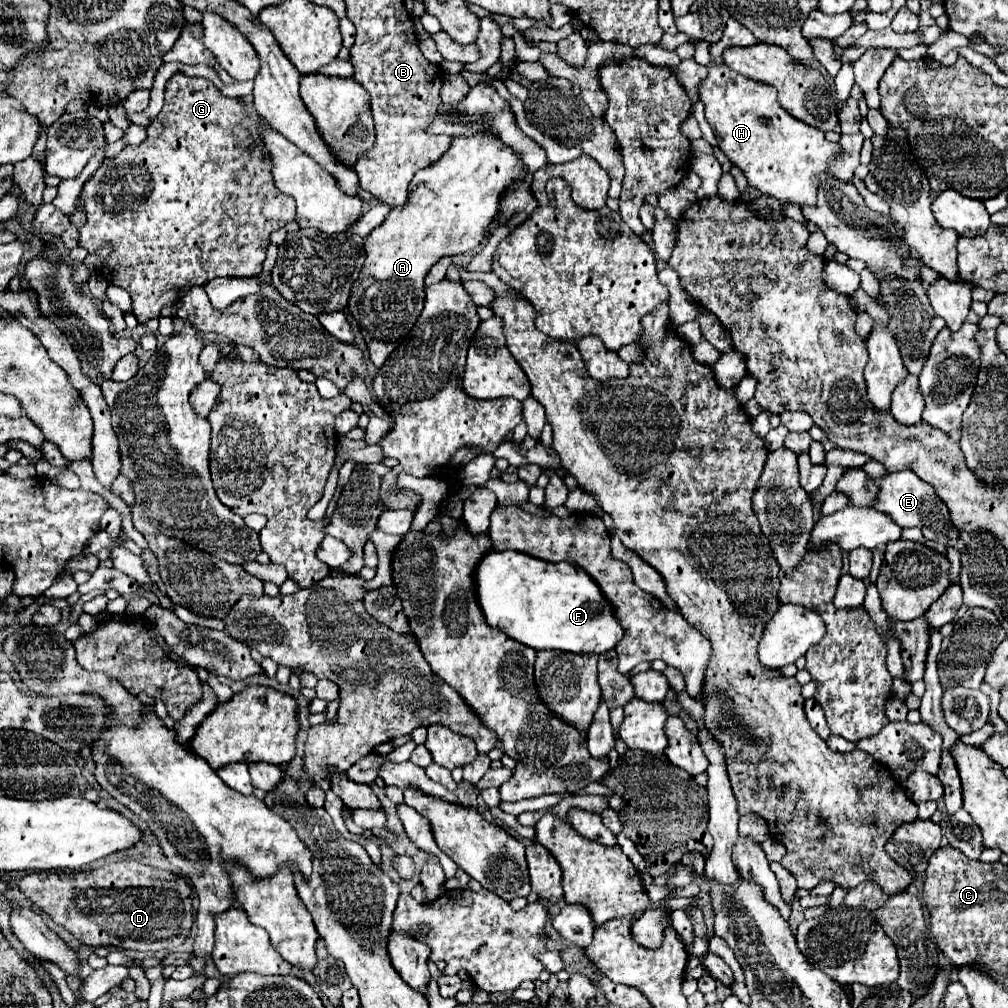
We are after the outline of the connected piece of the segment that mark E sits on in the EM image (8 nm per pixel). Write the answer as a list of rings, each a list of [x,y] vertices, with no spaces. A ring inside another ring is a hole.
[[[911,470],[887,472],[885,476],[873,478],[873,480],[875,480],[875,484],[879,484],[879,496],[875,498],[875,508],[877,510],[887,512],[903,528],[917,526],[917,528],[923,530],[925,538],[949,542],[953,548],[963,552],[963,542],[957,542],[959,532],[951,524],[947,506],[943,504],[943,500],[939,500],[939,496],[935,494],[935,488],[931,488],[931,484],[919,480],[915,476],[915,472],[911,472]]]

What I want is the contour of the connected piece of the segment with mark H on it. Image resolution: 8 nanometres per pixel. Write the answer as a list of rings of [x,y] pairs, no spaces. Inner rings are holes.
[[[723,62],[709,66],[707,76],[699,82],[699,98],[705,104],[705,118],[711,124],[715,136],[719,138],[717,146],[733,162],[733,166],[741,168],[741,172],[749,180],[749,186],[755,186],[763,194],[769,194],[783,202],[815,204],[817,176],[823,172],[829,174],[827,162],[833,160],[835,152],[839,150],[835,142],[827,142],[821,130],[795,120],[787,110],[783,110],[779,106],[775,88],[763,82],[749,80],[747,76],[727,68],[727,64]]]

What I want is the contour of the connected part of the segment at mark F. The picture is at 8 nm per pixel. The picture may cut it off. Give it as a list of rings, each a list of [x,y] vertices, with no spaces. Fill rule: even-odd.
[[[489,552],[475,570],[477,600],[487,624],[535,650],[605,654],[617,646],[623,626],[595,580],[577,564],[535,560],[521,552]]]

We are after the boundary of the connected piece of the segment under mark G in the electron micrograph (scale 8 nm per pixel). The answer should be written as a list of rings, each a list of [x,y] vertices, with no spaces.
[[[175,74],[165,88],[165,104],[163,110],[151,124],[147,126],[147,138],[139,146],[125,146],[115,158],[103,160],[99,170],[85,182],[81,196],[85,198],[85,210],[87,210],[87,224],[79,228],[79,246],[87,248],[89,252],[95,252],[103,244],[113,244],[113,254],[107,258],[107,266],[103,268],[103,276],[109,284],[115,284],[119,288],[125,288],[131,294],[133,300],[133,314],[137,316],[139,324],[143,324],[149,318],[157,318],[161,314],[163,304],[181,300],[193,286],[203,286],[209,280],[217,276],[257,276],[261,272],[261,262],[265,260],[265,250],[269,246],[269,236],[283,228],[287,222],[295,220],[295,200],[291,196],[285,196],[275,188],[273,176],[271,176],[271,162],[263,150],[263,142],[257,134],[257,120],[255,114],[249,114],[255,110],[247,110],[247,104],[239,98],[225,98],[217,86],[207,78],[191,78],[185,74]]]

